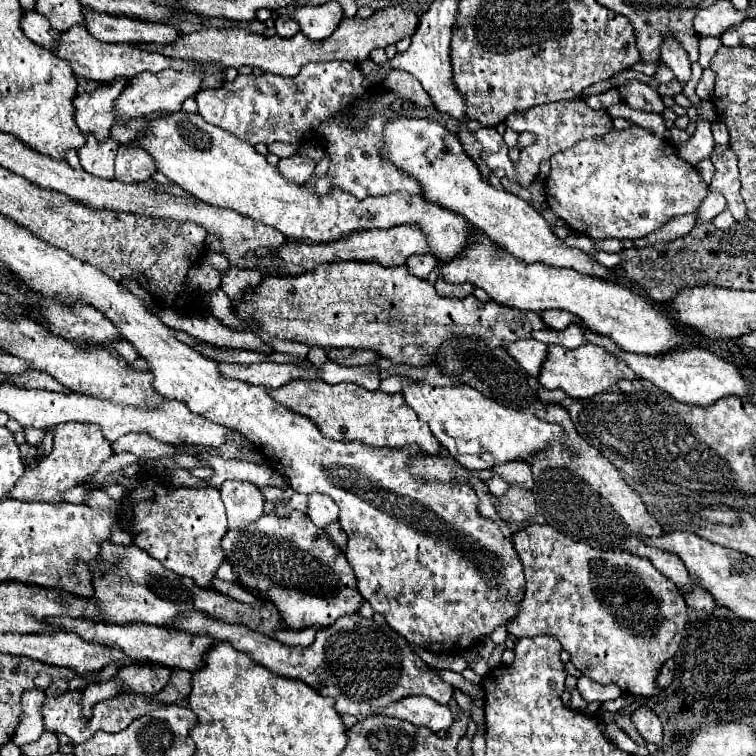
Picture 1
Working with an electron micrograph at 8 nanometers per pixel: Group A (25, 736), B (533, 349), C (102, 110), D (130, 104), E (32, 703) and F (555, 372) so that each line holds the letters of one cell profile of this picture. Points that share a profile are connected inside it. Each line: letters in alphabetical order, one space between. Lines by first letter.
A E
B
C
D
F

